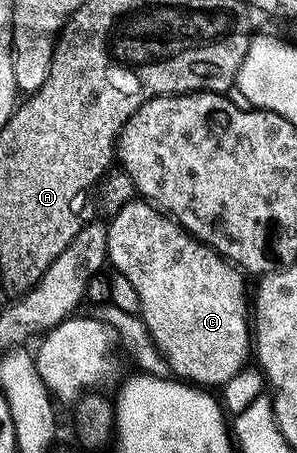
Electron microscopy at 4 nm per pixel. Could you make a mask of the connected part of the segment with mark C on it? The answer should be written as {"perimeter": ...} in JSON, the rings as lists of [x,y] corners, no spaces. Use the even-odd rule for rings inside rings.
{"perimeter":[[[134,199],[129,205],[123,207],[122,210],[112,217],[108,228],[108,258],[111,266],[115,265],[117,272],[128,279],[128,283],[132,283],[139,295],[140,320],[144,326],[145,332],[150,332],[150,337],[154,340],[156,348],[162,352],[164,360],[170,364],[170,369],[175,378],[181,379],[183,382],[189,383],[195,387],[214,387],[210,385],[226,385],[233,377],[238,377],[242,373],[242,368],[246,365],[246,360],[252,357],[252,319],[250,323],[250,289],[246,286],[248,280],[247,274],[239,269],[237,265],[221,257],[218,252],[211,249],[208,245],[203,245],[201,241],[197,241],[195,237],[190,236],[173,217],[162,212],[161,209],[150,204],[145,199]]]}

